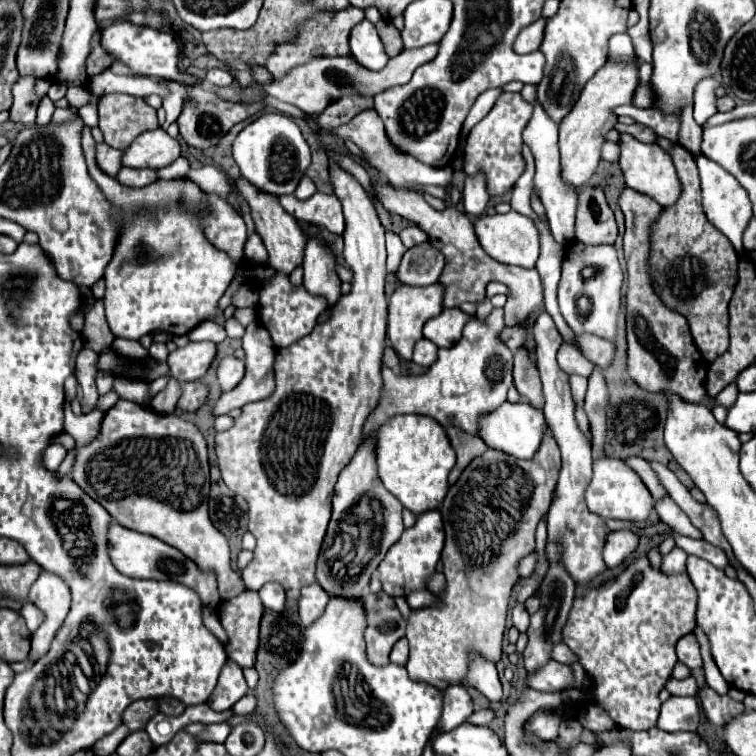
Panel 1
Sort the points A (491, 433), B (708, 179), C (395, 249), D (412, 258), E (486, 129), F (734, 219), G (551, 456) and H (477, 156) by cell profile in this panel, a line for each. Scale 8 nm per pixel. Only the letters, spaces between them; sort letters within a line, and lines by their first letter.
A
B F
C
D
E H
G

